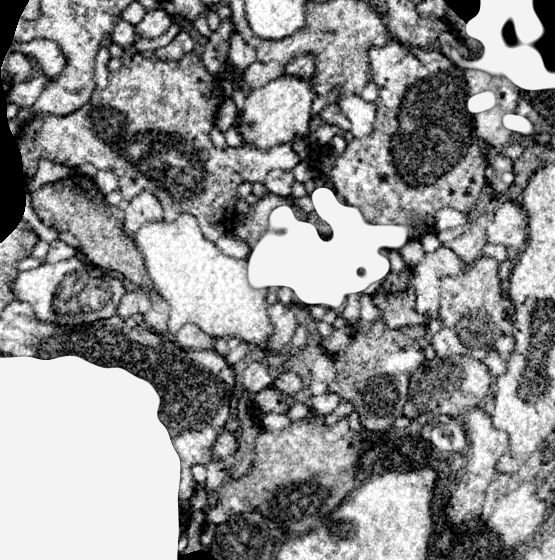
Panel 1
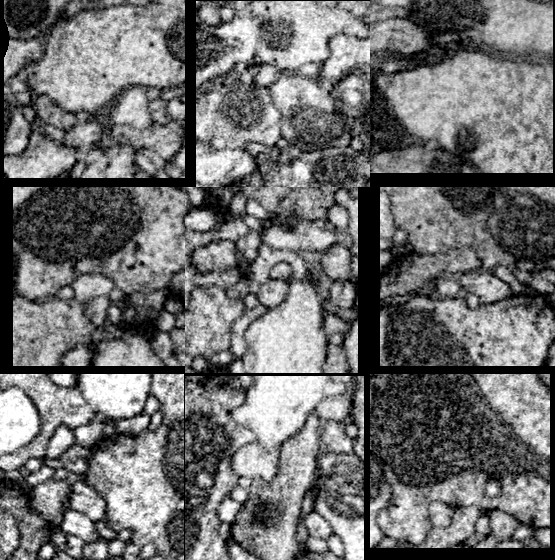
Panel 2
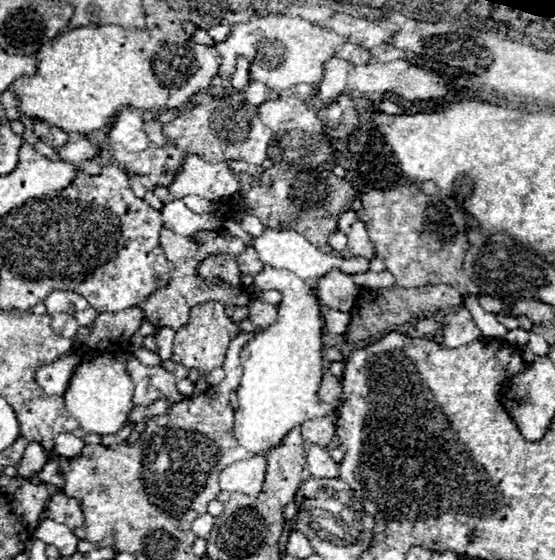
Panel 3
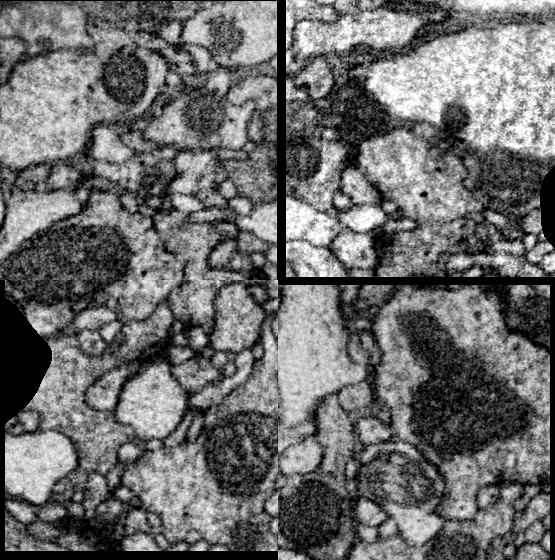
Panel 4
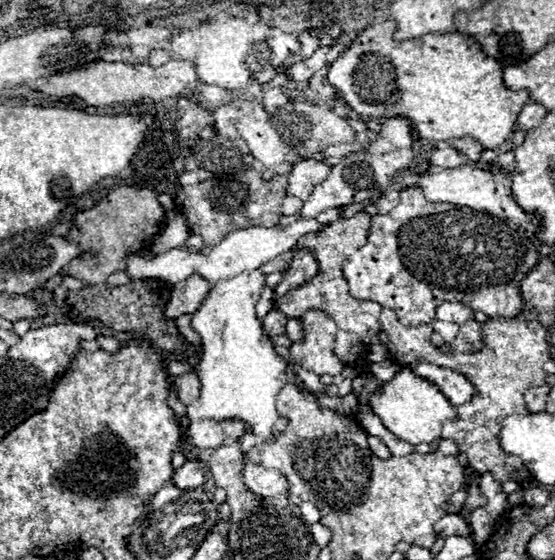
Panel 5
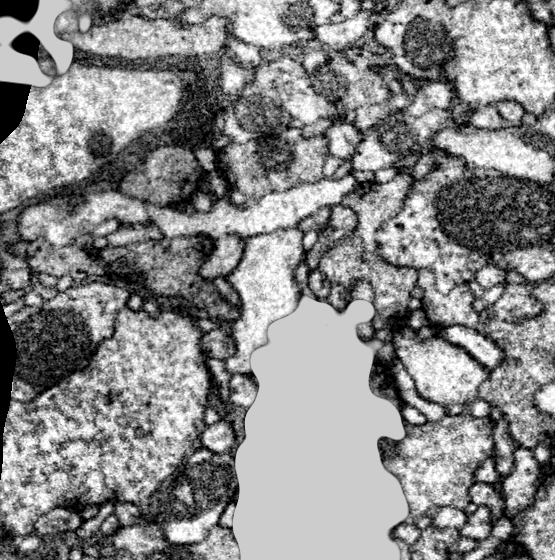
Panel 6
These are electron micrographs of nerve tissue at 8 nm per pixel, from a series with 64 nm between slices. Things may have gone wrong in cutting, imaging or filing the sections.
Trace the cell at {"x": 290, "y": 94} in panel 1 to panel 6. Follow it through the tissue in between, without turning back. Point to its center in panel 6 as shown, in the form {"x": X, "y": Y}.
{"x": 442, "y": 374}

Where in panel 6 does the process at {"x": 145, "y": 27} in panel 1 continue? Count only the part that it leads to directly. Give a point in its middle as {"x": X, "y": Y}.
{"x": 477, "y": 526}

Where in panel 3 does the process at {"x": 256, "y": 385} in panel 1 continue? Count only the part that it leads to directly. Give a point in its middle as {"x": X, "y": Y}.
{"x": 336, "y": 323}

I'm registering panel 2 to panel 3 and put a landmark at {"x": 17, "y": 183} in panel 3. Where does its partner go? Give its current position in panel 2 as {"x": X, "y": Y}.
{"x": 29, "y": 166}

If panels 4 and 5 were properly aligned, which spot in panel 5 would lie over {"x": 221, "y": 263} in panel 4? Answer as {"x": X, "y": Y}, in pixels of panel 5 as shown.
{"x": 312, "y": 277}

